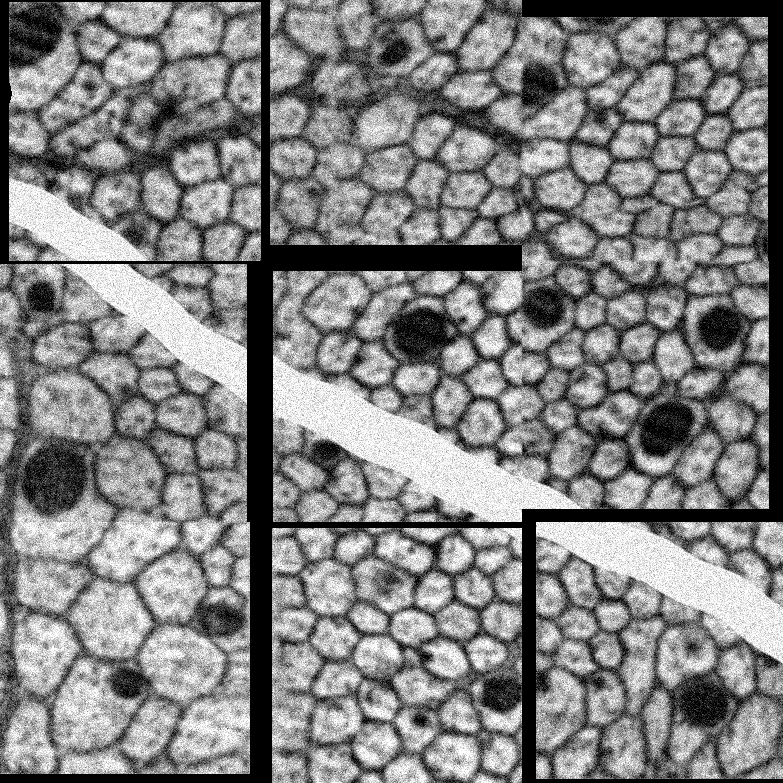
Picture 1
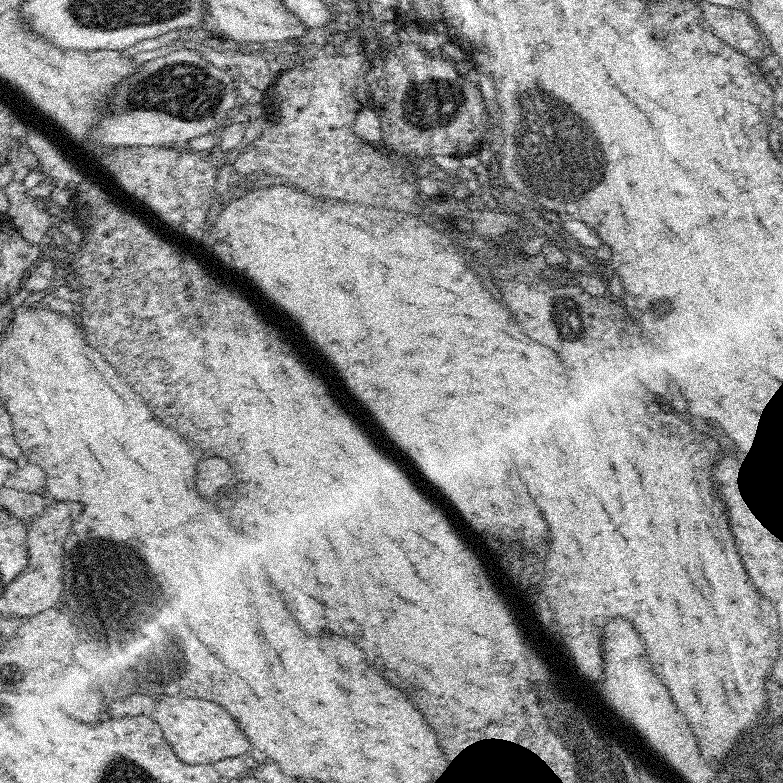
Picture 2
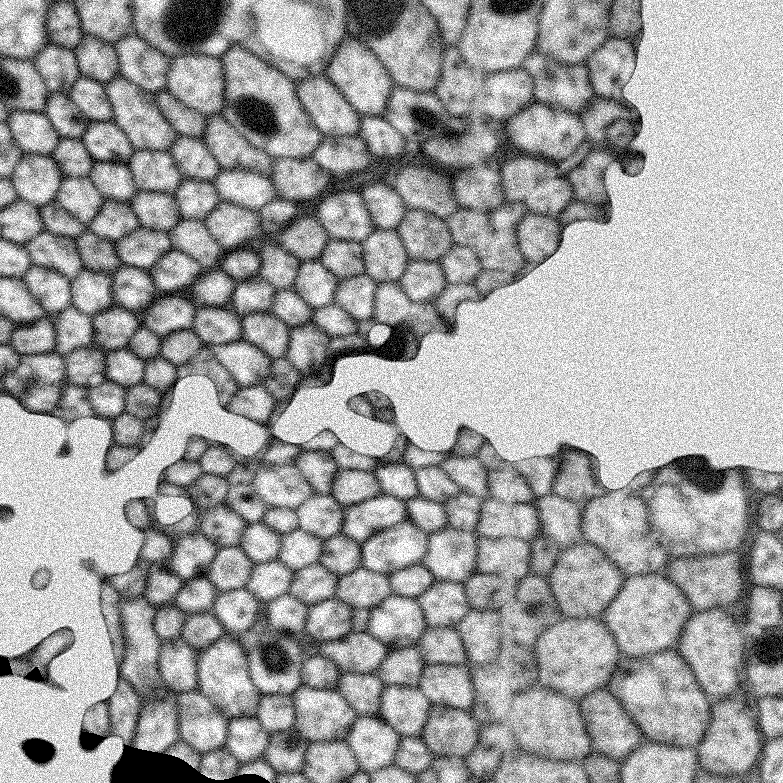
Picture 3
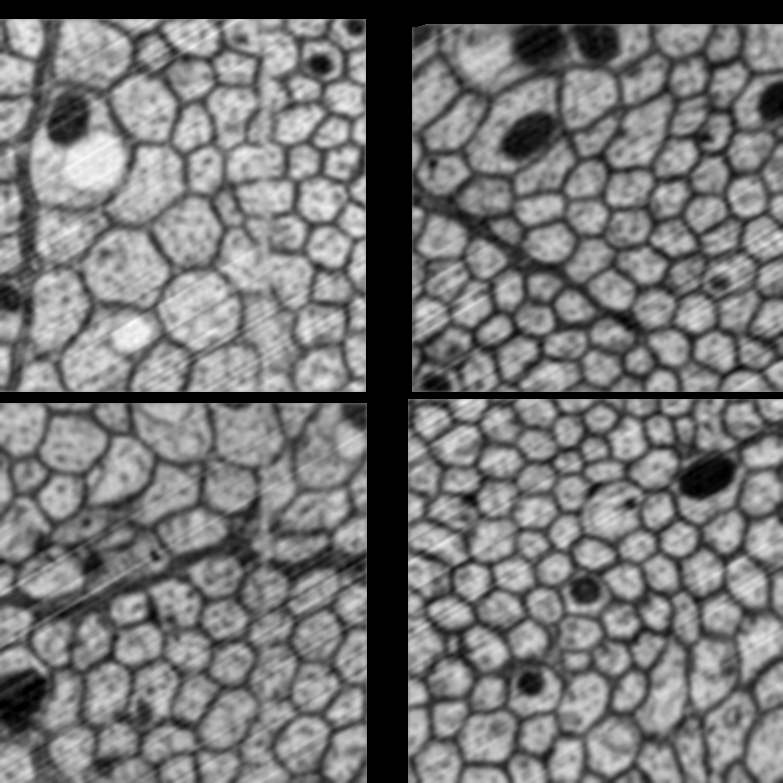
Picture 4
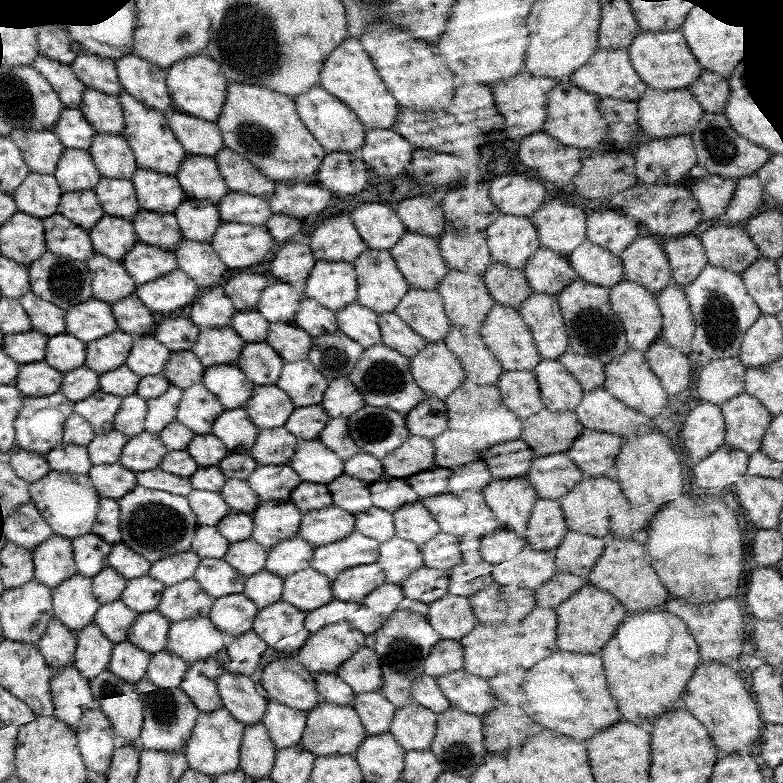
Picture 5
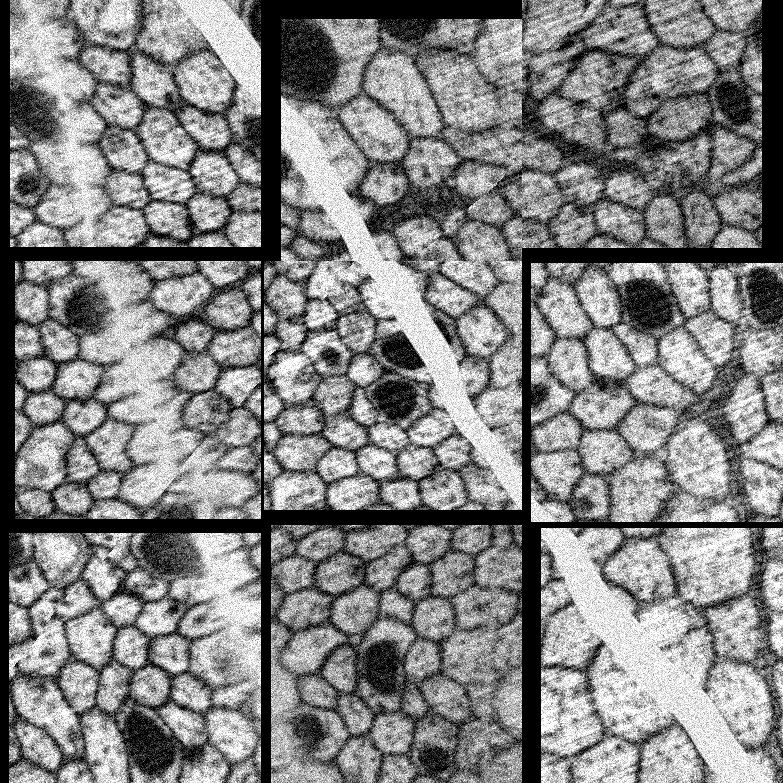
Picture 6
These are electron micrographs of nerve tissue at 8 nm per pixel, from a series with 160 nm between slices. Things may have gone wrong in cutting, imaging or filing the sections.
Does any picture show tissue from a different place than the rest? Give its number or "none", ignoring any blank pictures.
2

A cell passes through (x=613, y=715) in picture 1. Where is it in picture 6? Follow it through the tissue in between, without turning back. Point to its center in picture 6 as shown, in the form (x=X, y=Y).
(x=188, y=727)

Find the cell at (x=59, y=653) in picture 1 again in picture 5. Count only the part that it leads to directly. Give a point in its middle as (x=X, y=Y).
(x=716, y=695)

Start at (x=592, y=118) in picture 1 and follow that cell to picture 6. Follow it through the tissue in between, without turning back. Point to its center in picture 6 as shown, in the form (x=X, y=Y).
(x=212, y=175)

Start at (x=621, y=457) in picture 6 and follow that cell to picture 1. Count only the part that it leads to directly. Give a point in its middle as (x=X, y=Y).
(x=175, y=454)

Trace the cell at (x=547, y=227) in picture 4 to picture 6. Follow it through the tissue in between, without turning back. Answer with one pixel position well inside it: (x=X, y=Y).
(x=254, y=234)

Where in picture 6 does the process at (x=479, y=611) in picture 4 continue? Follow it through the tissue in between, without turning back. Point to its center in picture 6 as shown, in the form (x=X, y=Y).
(x=308, y=608)

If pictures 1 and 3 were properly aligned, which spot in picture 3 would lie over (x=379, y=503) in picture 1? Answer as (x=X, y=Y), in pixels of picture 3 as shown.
(x=397, y=457)

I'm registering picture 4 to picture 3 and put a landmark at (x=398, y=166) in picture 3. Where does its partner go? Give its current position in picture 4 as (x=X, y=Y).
(x=344, y=554)

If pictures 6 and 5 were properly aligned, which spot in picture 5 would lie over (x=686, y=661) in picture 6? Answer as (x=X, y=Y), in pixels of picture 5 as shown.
(x=668, y=679)

